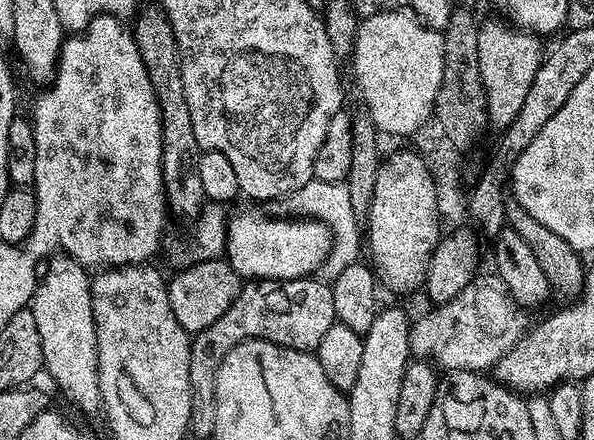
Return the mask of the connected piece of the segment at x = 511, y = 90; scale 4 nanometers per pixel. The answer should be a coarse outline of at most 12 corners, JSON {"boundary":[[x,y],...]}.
{"boundary":[[479,22],[488,119],[505,130],[540,69],[541,38]]}

